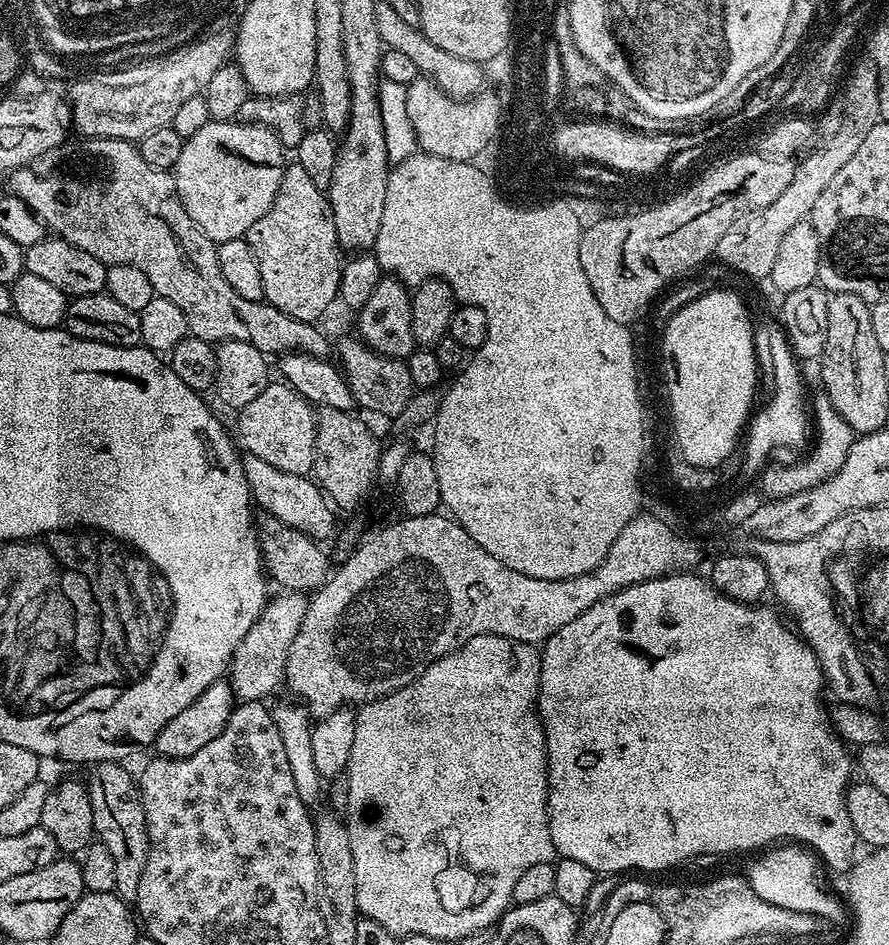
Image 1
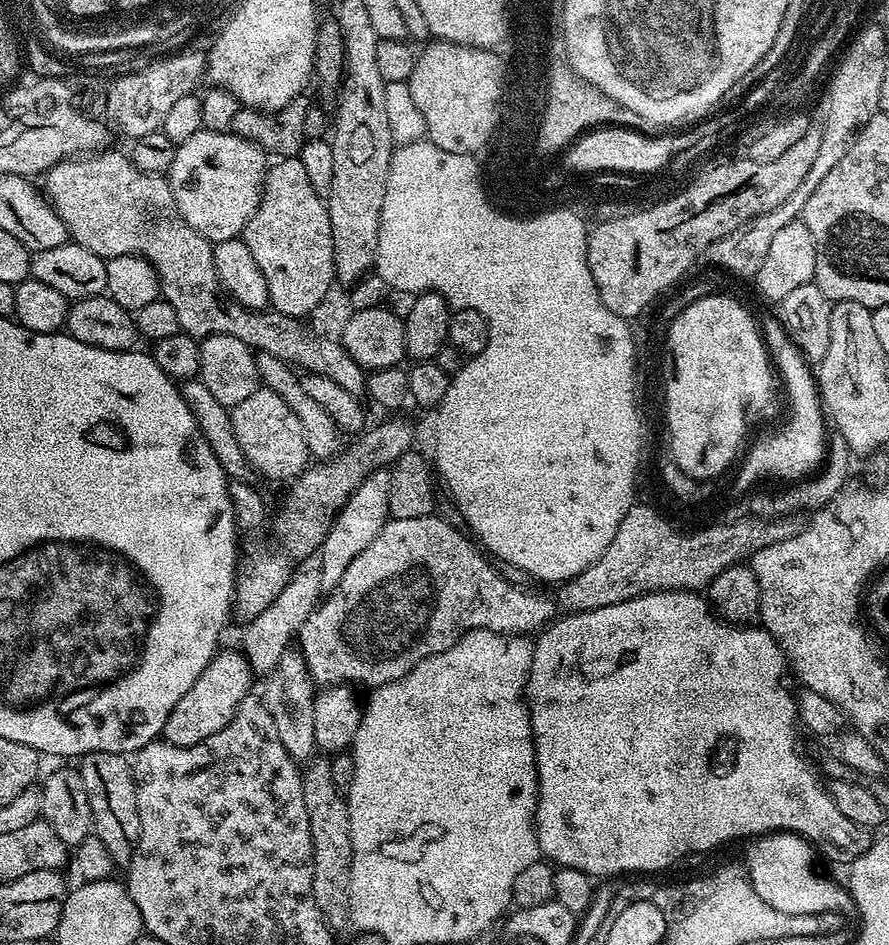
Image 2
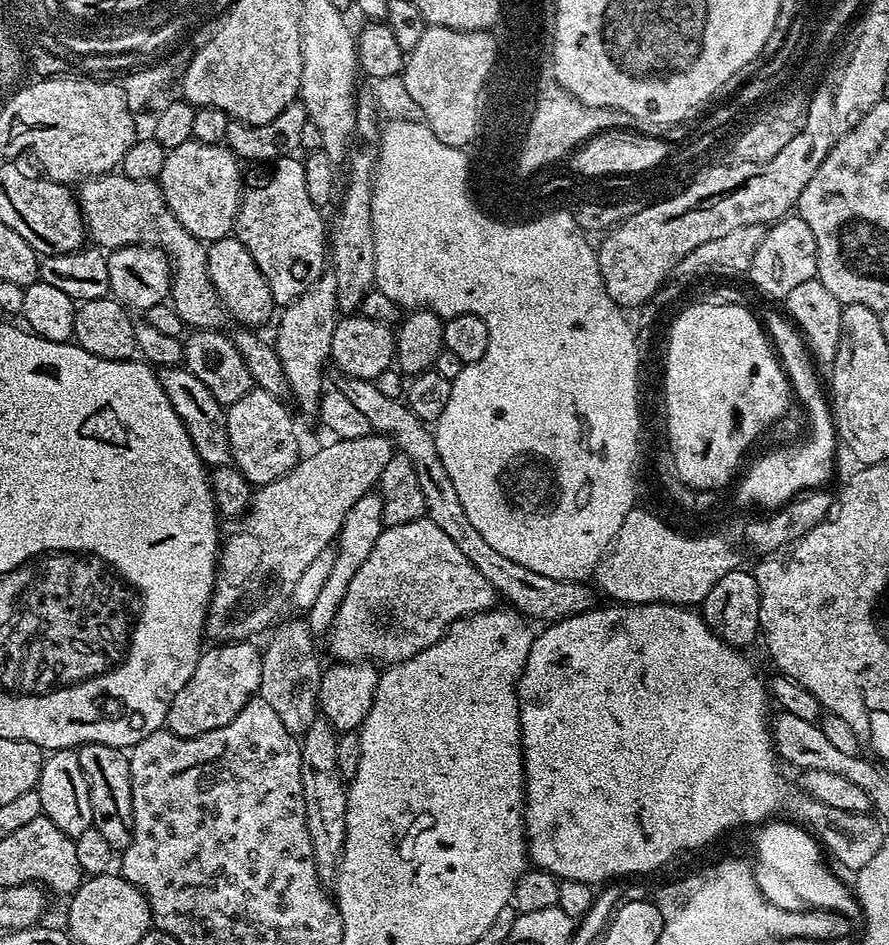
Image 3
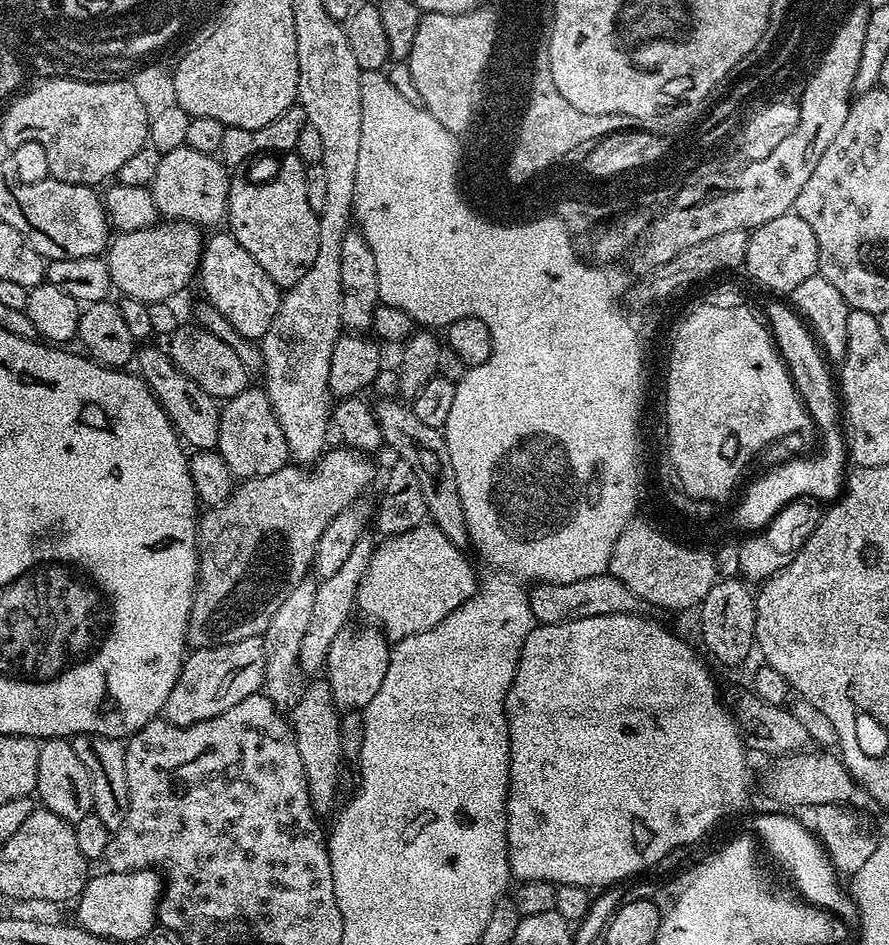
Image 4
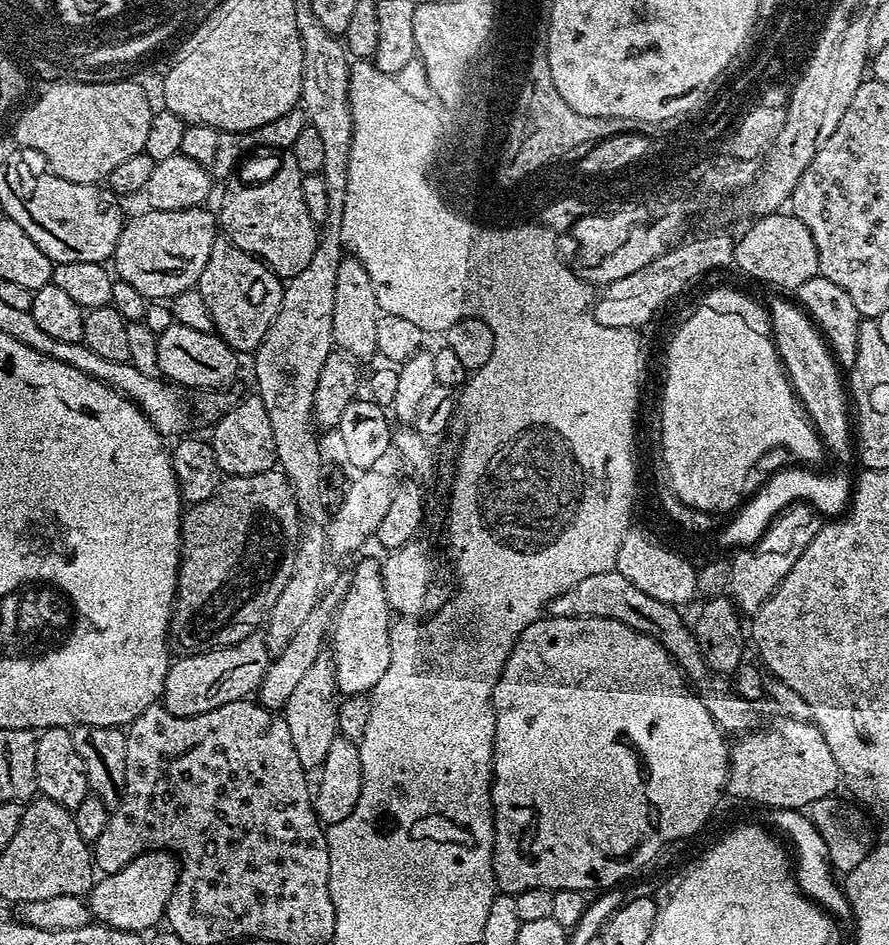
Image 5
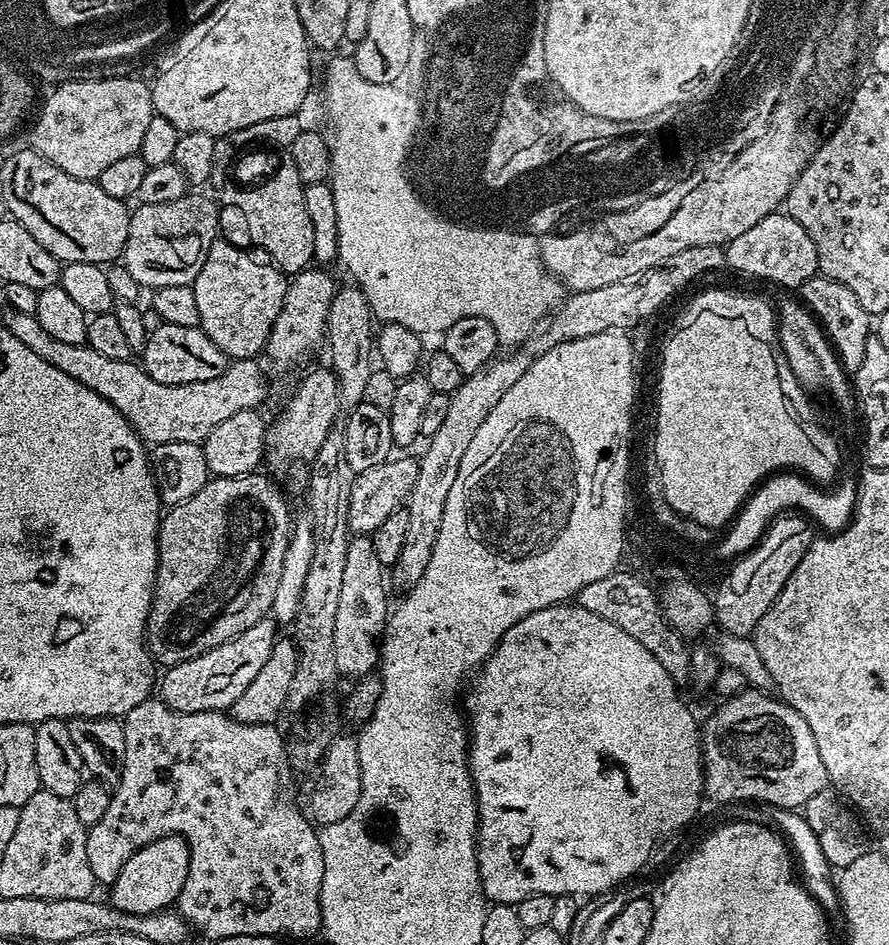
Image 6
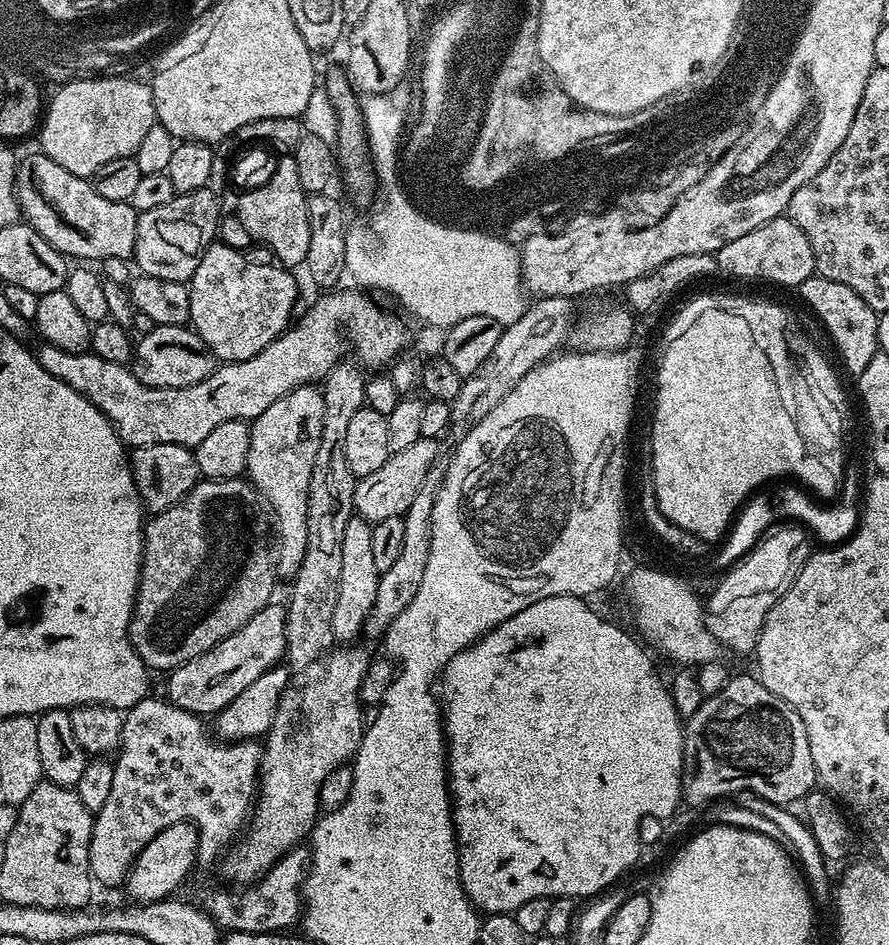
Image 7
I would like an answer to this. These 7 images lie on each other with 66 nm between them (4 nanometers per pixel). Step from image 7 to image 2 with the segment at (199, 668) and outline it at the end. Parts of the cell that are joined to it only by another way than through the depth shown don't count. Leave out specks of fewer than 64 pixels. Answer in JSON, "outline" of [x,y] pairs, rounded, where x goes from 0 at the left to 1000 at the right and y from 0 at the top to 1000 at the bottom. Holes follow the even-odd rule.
{"outline":[[[244,689],[243,694],[227,709],[223,722],[209,730],[209,734],[200,737],[200,747],[191,751],[191,760],[187,760],[182,779],[189,786],[196,789],[218,789],[236,777],[245,777],[250,768],[254,768],[263,760],[268,747],[274,742],[276,737],[280,735],[286,719],[286,712],[279,705],[279,697],[274,695],[273,689],[252,690]]]}

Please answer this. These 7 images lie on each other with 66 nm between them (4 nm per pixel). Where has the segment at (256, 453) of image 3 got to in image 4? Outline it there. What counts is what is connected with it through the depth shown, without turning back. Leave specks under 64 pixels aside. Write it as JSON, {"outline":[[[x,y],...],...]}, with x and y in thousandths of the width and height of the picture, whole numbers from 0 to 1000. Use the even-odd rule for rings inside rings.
{"outline":[[[280,408],[272,413],[272,417],[251,424],[242,477],[247,479],[250,489],[254,489],[262,505],[270,510],[295,506],[325,494],[326,479],[322,461],[317,459],[317,451],[313,451],[313,442],[308,442],[304,421],[296,410]]]}

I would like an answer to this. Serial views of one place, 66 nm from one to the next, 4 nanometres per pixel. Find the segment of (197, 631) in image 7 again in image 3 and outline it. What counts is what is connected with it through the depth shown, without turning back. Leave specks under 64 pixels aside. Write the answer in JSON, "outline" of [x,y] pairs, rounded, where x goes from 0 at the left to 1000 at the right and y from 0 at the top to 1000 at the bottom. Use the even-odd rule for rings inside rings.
{"outline":[[[426,459],[393,466],[375,465],[372,469],[348,483],[345,479],[317,506],[291,513],[283,522],[278,542],[254,563],[245,580],[243,620],[238,623],[238,636],[229,655],[229,671],[235,678],[274,679],[287,669],[307,663],[306,655],[318,646],[319,639],[322,643],[322,637],[327,636],[331,620],[335,612],[340,612],[344,599],[379,570],[394,538],[426,513],[430,497],[434,497],[434,489],[439,489],[443,477],[441,465]]]}

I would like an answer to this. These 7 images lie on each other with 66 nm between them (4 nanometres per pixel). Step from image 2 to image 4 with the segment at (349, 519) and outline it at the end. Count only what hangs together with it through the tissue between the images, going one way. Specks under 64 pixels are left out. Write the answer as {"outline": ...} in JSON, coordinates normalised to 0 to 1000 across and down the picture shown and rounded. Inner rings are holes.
{"outline":[[[415,566],[405,567],[403,574],[398,576],[396,582],[394,582],[393,589],[389,590],[379,606],[373,607],[371,612],[360,614],[357,617],[354,624],[352,646],[348,653],[348,659],[344,661],[343,674],[340,675],[340,683],[336,684],[336,694],[337,702],[336,708],[340,711],[349,713],[348,715],[354,714],[355,710],[363,708],[363,705],[368,702],[370,686],[373,683],[376,675],[386,665],[390,661],[388,660],[394,648],[399,644],[399,636],[402,629],[402,621],[405,619],[407,612],[414,605],[415,593],[422,583],[422,577],[420,571],[417,572]]]}

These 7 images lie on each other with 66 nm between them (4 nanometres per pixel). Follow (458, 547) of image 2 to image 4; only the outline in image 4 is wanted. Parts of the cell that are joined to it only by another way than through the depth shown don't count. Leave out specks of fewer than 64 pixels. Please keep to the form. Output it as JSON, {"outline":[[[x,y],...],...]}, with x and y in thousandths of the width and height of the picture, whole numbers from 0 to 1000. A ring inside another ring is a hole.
{"outline":[[[478,552],[468,559],[457,561],[447,567],[438,567],[431,574],[422,577],[422,583],[415,593],[414,605],[407,612],[405,619],[402,621],[399,642],[409,647],[409,652],[415,661],[420,665],[427,666],[438,678],[444,679],[452,677],[458,673],[465,673],[471,669],[484,667],[488,662],[493,662],[493,658],[497,658],[497,654],[502,654],[515,641],[520,641],[520,637],[524,637],[532,629],[535,628],[538,621],[538,607],[531,603],[531,597],[522,589],[523,585],[515,578],[511,578],[511,574],[506,574],[506,569],[502,569],[502,565],[497,565],[497,561],[493,561],[490,556],[485,552]]]}

